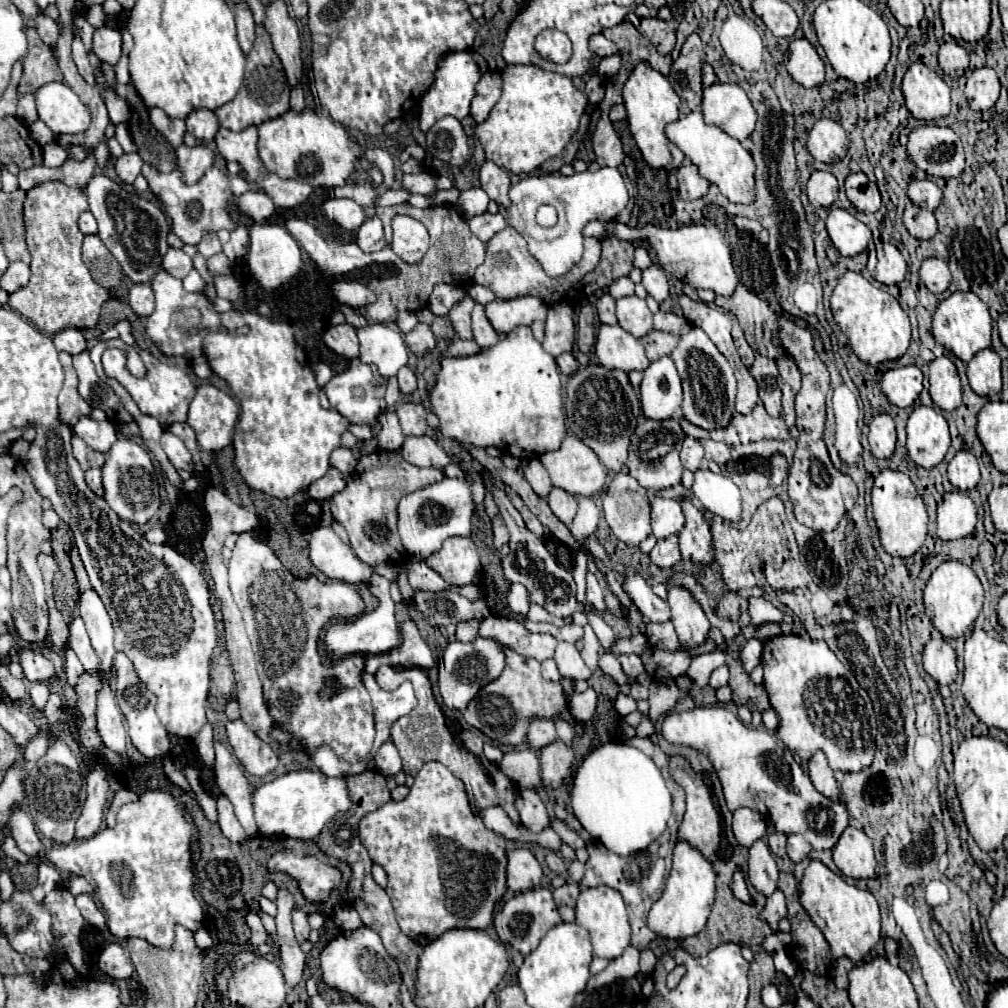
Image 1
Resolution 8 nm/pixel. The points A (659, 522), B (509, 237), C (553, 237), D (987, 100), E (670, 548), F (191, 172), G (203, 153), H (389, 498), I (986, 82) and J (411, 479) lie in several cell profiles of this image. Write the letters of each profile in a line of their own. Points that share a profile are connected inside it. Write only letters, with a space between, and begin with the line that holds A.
A
B
C
D I
E
F G
H J

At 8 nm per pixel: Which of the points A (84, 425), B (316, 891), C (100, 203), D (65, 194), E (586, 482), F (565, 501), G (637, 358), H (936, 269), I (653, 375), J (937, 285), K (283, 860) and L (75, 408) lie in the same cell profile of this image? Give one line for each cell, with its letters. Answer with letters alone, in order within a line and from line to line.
A
B K
C
D
E
F
G
H J
I
L

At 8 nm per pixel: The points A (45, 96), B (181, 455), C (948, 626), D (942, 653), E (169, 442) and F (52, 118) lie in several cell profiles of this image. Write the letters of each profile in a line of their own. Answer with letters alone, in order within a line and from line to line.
A F
B E
C
D

